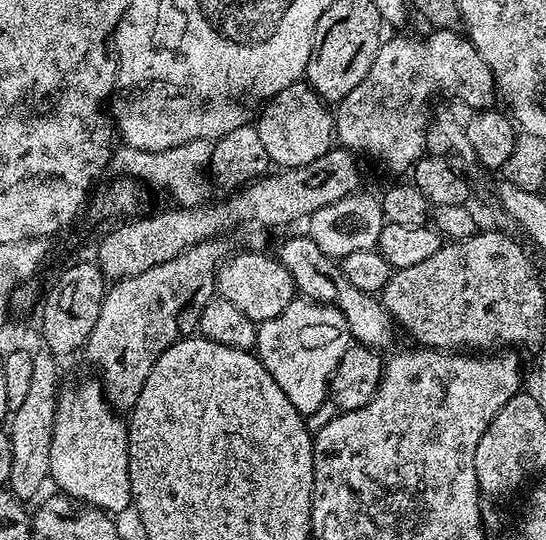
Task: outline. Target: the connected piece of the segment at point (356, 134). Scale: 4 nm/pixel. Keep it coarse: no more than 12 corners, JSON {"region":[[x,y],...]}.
{"region":[[464,34],[386,38],[335,139],[393,177],[426,154],[429,98],[498,98]]}

